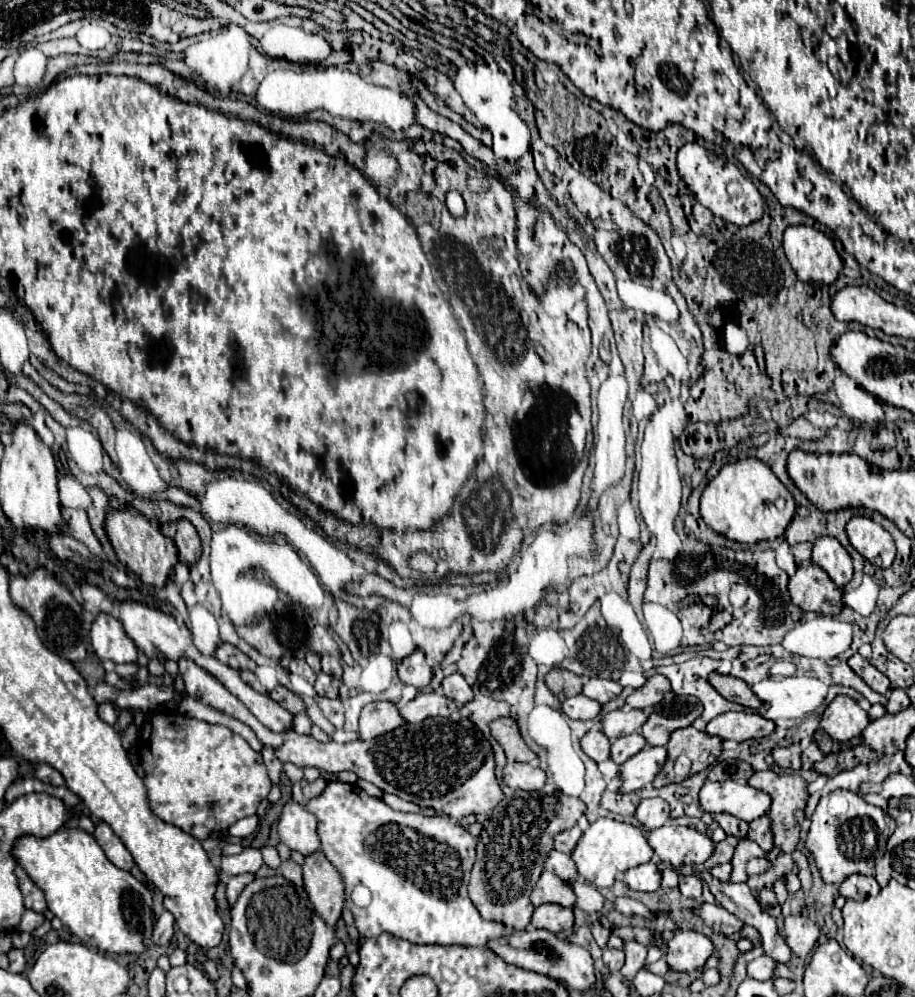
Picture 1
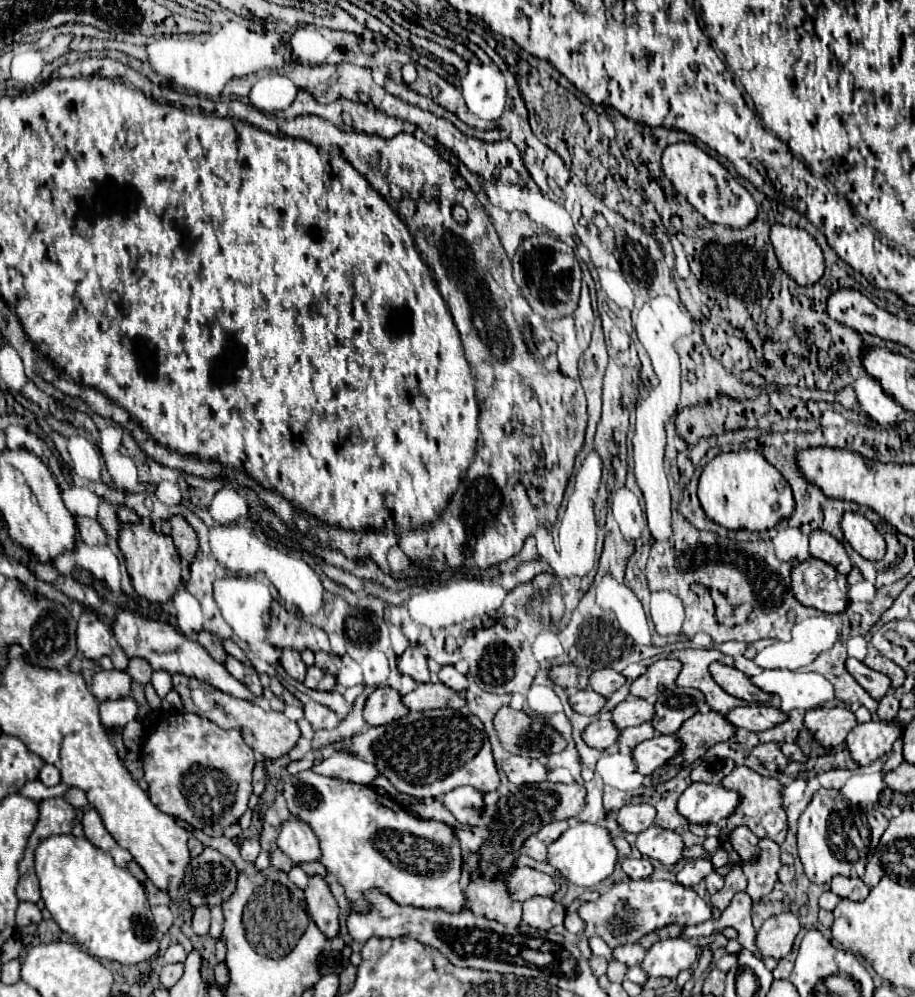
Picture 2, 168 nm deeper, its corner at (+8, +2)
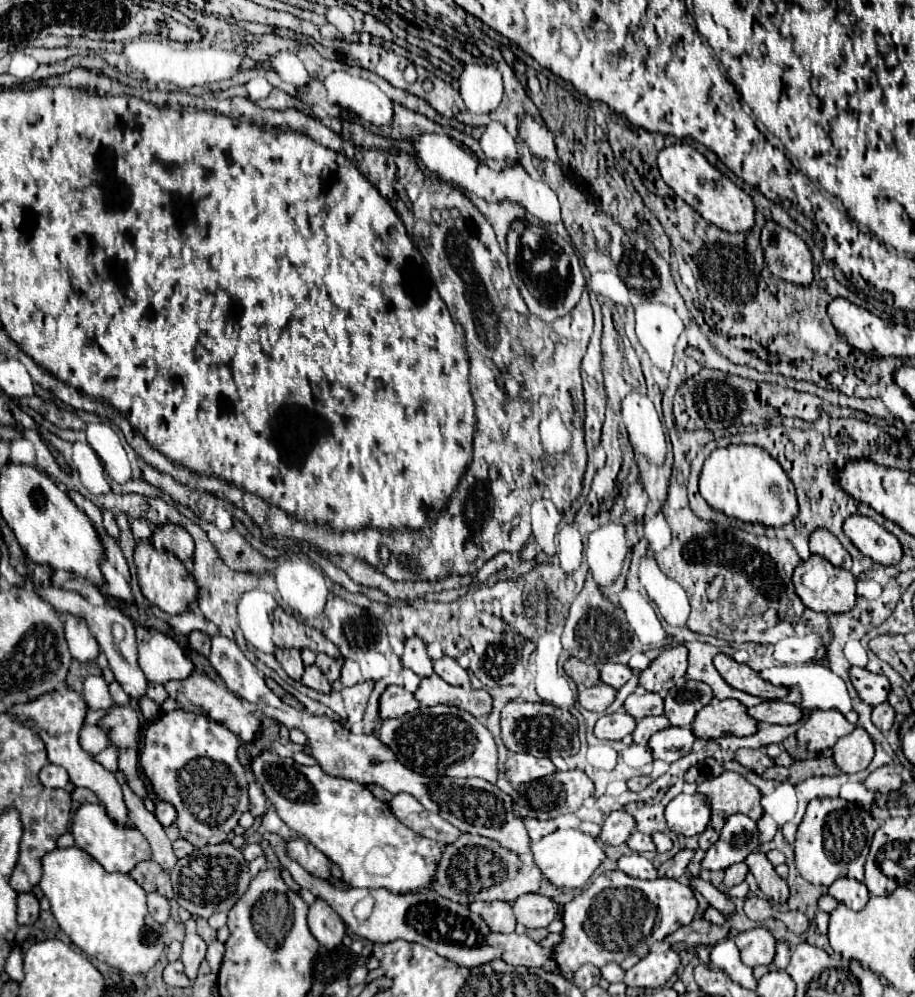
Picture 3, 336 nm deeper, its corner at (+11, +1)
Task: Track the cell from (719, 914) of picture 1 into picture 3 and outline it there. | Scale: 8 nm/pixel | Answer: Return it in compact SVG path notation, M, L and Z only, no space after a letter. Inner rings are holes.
M607 871L599 875L583 893L579 893L573 901L563 907L563 941L551 947L551 959L559 965L559 969L569 975L577 971L585 963L593 963L595 967L603 967L607 963L621 963L629 955L645 957L653 943L665 939L675 933L679 927L689 925L697 913L697 899L689 885L681 885L675 879L657 877L653 881L643 881L625 875L623 871Z

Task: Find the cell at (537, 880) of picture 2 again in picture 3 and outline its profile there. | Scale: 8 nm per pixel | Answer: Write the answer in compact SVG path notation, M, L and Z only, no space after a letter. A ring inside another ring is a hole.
M461 833L457 841L445 845L445 851L433 873L431 889L463 905L469 905L473 901L495 901L495 899L513 903L523 893L539 893L541 877L543 875L537 865L523 863L517 853L501 847L497 841L481 835Z

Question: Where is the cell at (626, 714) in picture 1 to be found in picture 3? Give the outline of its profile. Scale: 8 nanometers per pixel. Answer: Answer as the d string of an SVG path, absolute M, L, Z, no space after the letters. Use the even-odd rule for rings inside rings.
M637 691L627 697L625 709L635 719L643 719L649 715L661 715L663 713L663 697L659 693L651 693L651 691Z

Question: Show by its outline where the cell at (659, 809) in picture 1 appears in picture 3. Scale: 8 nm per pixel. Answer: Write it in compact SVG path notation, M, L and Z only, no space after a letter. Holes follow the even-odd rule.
M615 811L611 813L605 823L601 825L601 833L599 833L599 841L603 845L609 845L609 847L617 847L617 845L623 845L631 831L635 829L637 825L633 823L633 817L625 811Z

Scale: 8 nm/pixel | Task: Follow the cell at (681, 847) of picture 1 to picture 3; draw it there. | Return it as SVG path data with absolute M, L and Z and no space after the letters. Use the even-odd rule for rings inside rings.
M633 831L631 837L627 839L627 847L637 851L637 853L645 853L645 851L655 851L655 843L651 841L651 835L645 835L641 831Z

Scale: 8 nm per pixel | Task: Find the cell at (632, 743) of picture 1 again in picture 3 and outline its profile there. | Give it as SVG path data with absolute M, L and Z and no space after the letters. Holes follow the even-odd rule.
M657 715L657 717L645 717L645 719L639 719L637 723L637 729L633 731L633 741L639 743L639 745L645 745L651 735L655 735L657 731L661 729L667 729L671 723L665 715Z

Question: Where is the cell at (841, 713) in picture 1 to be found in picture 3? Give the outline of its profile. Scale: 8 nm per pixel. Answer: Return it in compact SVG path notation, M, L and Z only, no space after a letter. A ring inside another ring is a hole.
M813 711L811 717L799 727L797 743L807 751L831 749L837 739L849 735L855 729L839 711Z

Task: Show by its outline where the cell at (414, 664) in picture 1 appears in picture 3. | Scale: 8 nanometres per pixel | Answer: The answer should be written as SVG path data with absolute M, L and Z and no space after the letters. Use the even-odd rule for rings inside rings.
M415 635L405 641L405 651L401 655L401 661L403 667L415 671L419 677L429 677L433 673L433 661L427 655L425 643Z

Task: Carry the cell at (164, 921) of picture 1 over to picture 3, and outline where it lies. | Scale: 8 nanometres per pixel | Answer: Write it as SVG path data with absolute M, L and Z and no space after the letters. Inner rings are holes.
M147 893L147 905L149 913L153 915L153 919L157 919L157 923L165 923L169 919L169 901L163 895Z

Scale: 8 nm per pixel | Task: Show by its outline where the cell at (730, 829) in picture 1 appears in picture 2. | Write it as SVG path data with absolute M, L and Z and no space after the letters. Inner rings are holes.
M738 826L730 832L730 844L744 860L752 860L758 854L758 838L748 830L748 826Z

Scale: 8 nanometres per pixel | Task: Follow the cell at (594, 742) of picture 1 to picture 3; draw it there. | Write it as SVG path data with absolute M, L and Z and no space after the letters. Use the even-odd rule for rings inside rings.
M619 711L599 717L595 725L595 735L599 739L623 739L625 735L633 733L635 727L637 727L635 717L631 717L627 711Z

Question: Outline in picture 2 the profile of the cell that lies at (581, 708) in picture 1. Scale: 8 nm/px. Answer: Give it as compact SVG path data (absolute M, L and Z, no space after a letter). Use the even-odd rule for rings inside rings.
M586 688L586 690L574 690L574 692L570 692L568 702L570 702L570 706L572 706L574 712L586 714L586 716L594 716L594 714L598 714L602 710L602 706L606 704L606 698L600 696L600 694L596 694L594 690Z

